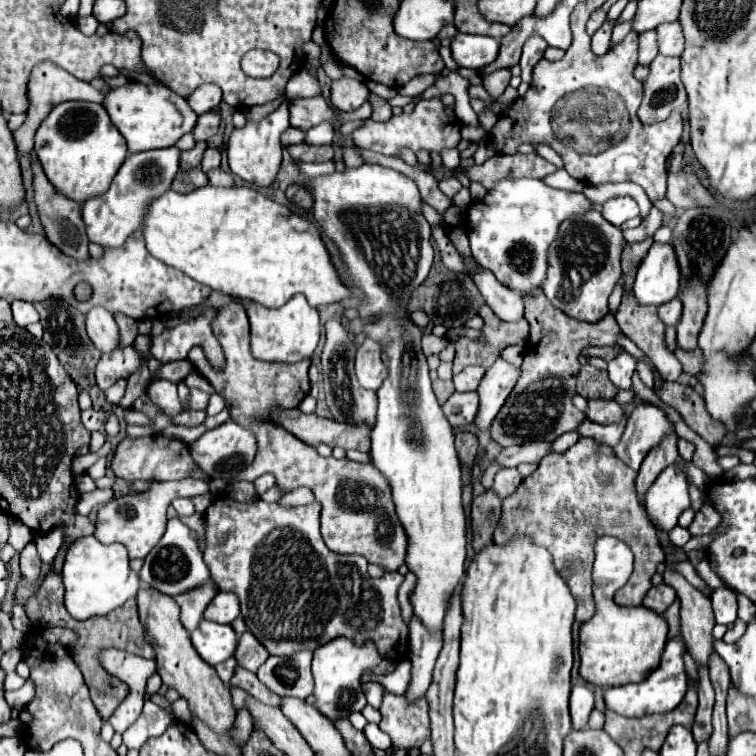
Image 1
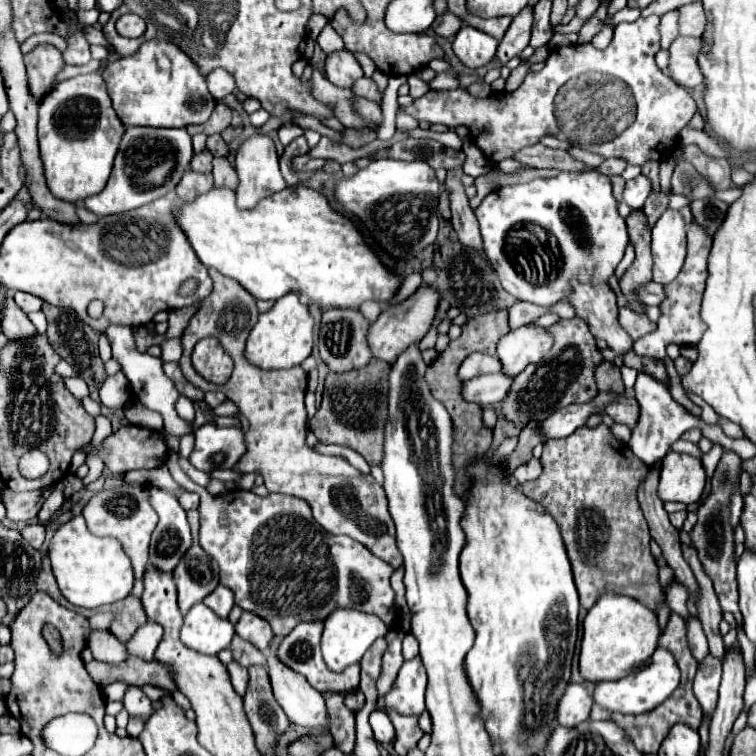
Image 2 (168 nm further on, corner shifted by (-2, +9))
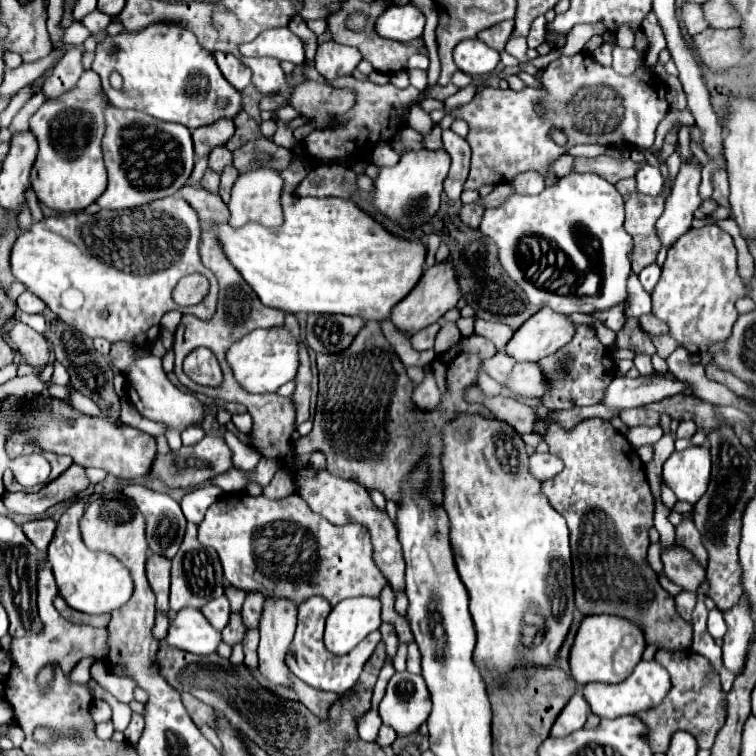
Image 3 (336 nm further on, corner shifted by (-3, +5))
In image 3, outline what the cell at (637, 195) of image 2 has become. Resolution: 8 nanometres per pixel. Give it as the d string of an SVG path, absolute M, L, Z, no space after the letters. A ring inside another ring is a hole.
M646 164L636 174L636 192L640 192L640 194L646 194L646 196L660 194L662 192L662 184L664 184L664 178L662 178L660 170L650 166L650 164Z

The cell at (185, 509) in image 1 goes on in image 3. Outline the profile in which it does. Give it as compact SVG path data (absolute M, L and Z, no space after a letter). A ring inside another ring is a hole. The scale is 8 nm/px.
M200 486L188 494L184 494L180 506L182 506L182 512L186 516L188 522L194 522L194 524L200 524L206 510L222 496L224 492L216 486Z

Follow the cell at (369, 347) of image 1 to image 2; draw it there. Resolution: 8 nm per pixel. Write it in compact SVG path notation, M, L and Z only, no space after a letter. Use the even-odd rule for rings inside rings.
M421 284L415 294L411 294L409 298L405 298L399 304L389 306L387 310L383 310L381 316L377 318L377 322L371 324L369 336L367 336L373 356L379 358L379 360L385 360L389 364L393 364L395 358L403 350L407 350L411 344L419 344L421 338L429 332L429 328L431 328L431 324L433 324L433 320L437 316L439 300L441 300L439 298L439 290L435 290L435 286Z

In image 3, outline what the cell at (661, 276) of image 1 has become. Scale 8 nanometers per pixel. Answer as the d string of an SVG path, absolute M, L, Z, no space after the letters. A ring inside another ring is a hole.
M682 164L672 192L666 198L666 208L662 216L656 222L660 244L670 250L682 234L690 230L694 210L700 206L698 196L698 184L700 184L700 164Z

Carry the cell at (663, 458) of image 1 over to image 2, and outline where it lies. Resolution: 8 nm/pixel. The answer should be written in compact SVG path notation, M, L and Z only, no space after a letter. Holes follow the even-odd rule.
M653 466L649 470L645 482L639 486L639 504L641 504L641 510L643 510L645 520L649 524L651 536L657 540L657 544L663 550L663 558L673 568L675 578L685 584L685 588L689 590L689 598L695 602L697 600L695 578L691 574L689 564L683 558L679 530L669 522L669 516L663 508L663 502L657 498L659 496L657 482L659 482L659 466Z

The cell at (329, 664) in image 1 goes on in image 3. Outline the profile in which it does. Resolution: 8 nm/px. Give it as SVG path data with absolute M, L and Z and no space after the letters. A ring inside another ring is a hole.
M348 598L336 604L326 618L324 644L326 650L340 656L348 654L362 642L370 632L378 630L380 600L378 598Z

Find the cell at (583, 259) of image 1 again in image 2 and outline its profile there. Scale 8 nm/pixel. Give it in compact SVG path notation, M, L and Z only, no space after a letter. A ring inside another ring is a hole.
M573 282L575 292L569 296L569 304L577 308L577 316L581 316L595 338L607 340L609 348L613 348L619 356L625 350L631 350L633 340L631 336L619 326L619 310L617 310L617 296L607 286L585 286Z

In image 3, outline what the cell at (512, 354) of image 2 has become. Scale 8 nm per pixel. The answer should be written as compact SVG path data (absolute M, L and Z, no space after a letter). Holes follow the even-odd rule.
M542 308L528 318L506 344L504 352L516 362L538 362L568 344L574 334L574 324L564 314Z

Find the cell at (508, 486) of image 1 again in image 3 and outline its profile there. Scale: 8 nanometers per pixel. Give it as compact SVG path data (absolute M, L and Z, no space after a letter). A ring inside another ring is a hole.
M532 454L530 456L530 474L540 482L556 476L562 470L560 458L552 454Z

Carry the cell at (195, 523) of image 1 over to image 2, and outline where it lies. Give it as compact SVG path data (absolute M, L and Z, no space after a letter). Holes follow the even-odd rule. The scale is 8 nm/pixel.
M189 510L187 518L193 534L193 544L191 550L187 550L187 554L183 556L183 562L179 562L179 566L175 566L173 570L181 614L187 614L193 604L201 602L219 586L219 566L199 546L199 512Z

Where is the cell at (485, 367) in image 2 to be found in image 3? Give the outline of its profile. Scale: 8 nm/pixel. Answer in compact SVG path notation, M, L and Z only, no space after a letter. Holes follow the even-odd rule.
M500 350L496 356L482 360L482 370L490 378L494 378L496 382L504 382L504 378L510 374L510 370L512 370L514 364L516 362L512 362L512 358L508 354L504 354L504 350Z

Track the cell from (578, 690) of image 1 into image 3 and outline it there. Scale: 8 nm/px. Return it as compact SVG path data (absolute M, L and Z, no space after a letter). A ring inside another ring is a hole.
M578 688L576 694L568 700L564 710L560 712L560 716L556 718L556 722L552 726L552 736L566 736L566 734L572 734L572 732L584 728L588 712L590 712L590 706L584 700L582 690Z

